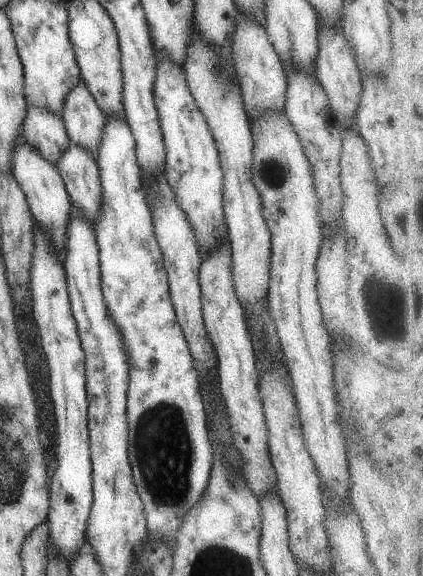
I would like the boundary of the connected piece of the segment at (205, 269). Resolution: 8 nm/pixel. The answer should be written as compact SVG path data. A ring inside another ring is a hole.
M227 234L215 239L203 252L197 270L197 282L201 292L203 326L215 355L217 388L227 409L227 420L233 444L243 461L244 482L247 483L247 488L258 498L268 489L276 491L276 480L267 454L267 432L263 410L257 394L255 354L247 331L243 307L233 288L231 250Z

